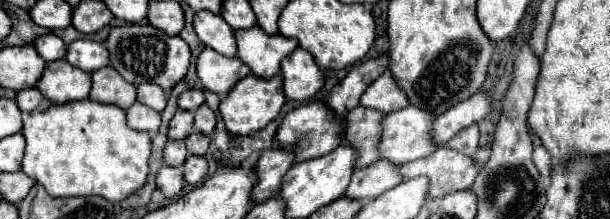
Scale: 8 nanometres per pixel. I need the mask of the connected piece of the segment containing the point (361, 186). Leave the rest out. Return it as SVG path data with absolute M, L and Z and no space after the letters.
M379 159L371 163L369 167L355 171L351 177L351 183L345 191L345 197L355 201L369 201L379 197L381 193L393 189L401 181L401 175L397 175L397 167L389 167L385 159Z

